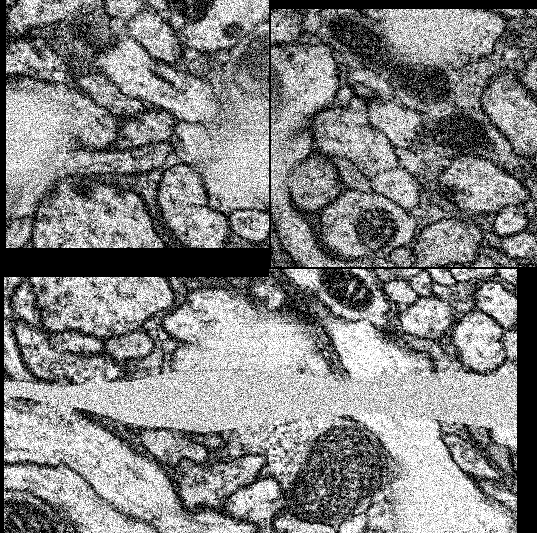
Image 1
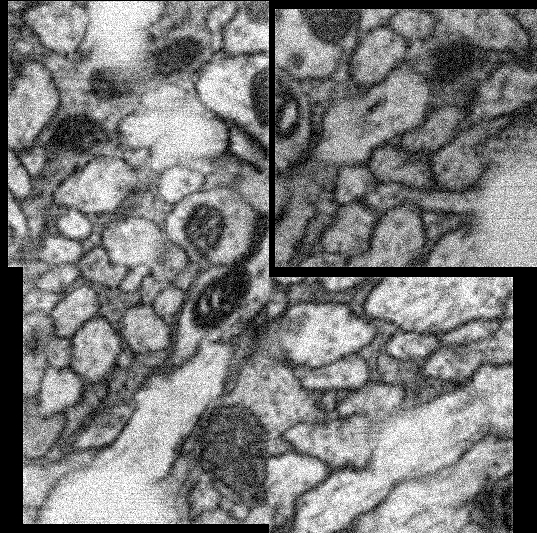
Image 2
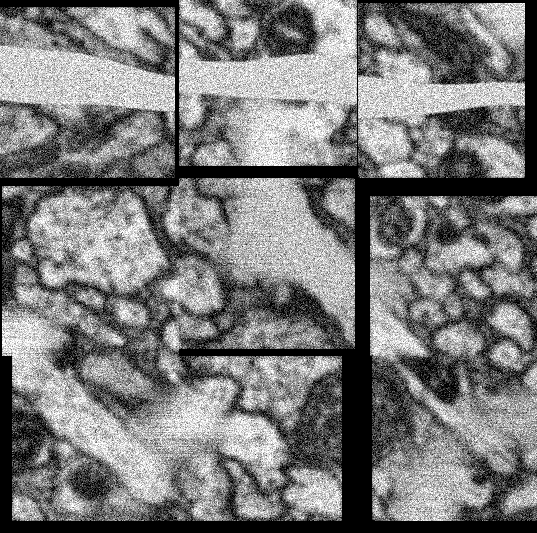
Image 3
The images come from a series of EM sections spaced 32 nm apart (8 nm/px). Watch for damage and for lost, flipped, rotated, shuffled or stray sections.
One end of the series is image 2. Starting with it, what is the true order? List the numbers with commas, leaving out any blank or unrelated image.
2, 1, 3

